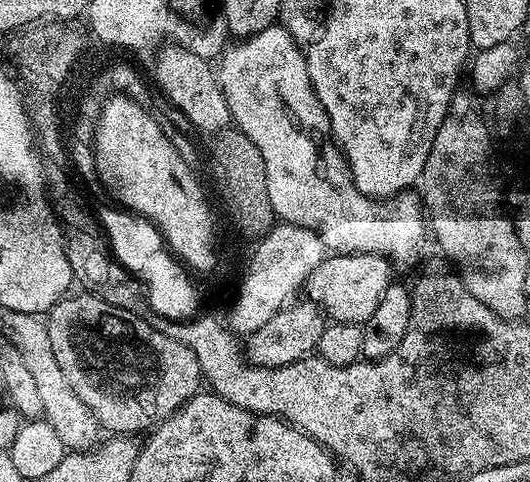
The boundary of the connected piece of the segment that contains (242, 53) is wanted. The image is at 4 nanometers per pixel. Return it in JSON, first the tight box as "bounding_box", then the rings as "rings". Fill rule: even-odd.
{"bounding_box":[217,25,425,264],"rings":[[[272,25],[261,29],[261,33],[253,33],[252,35],[240,38],[238,41],[235,41],[232,47],[225,48],[223,56],[220,57],[219,63],[217,62],[217,78],[221,89],[225,93],[225,101],[229,105],[232,124],[241,133],[245,133],[245,137],[249,137],[249,141],[253,141],[253,145],[257,145],[257,149],[261,149],[261,161],[265,161],[265,181],[267,182],[271,209],[282,222],[294,223],[297,226],[307,227],[315,231],[327,249],[340,255],[382,255],[398,264],[397,262],[409,262],[418,253],[419,246],[423,243],[423,227],[425,231],[425,211],[420,206],[420,196],[412,193],[410,190],[406,190],[399,192],[398,195],[392,195],[390,199],[380,201],[378,199],[371,199],[368,195],[362,195],[355,188],[355,183],[351,179],[351,173],[347,170],[347,158],[343,156],[343,152],[339,150],[339,146],[336,145],[334,139],[329,134],[331,130],[329,117],[325,113],[321,101],[316,97],[313,85],[309,81],[309,69],[307,68],[307,56],[304,48],[293,41],[291,34],[282,25]]]}

